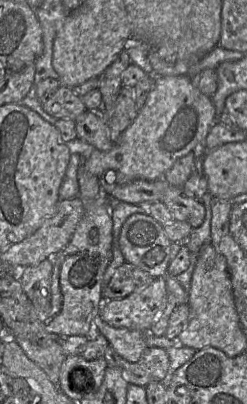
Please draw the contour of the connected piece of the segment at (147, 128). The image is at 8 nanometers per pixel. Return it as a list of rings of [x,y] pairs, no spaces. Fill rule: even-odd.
[[[187,75],[156,76],[146,104],[138,111],[134,122],[121,134],[108,151],[94,149],[85,159],[85,168],[96,177],[108,170],[115,171],[117,184],[133,180],[155,181],[181,157],[202,146],[210,128],[216,122],[212,99],[193,86]]]

